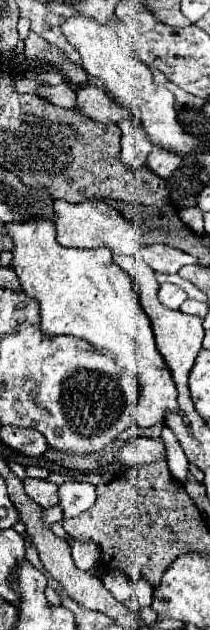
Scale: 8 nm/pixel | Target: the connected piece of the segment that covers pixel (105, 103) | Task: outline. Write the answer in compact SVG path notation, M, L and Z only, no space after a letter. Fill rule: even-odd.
M85 84L77 90L77 106L75 108L81 110L81 114L93 118L95 122L111 124L115 118L113 102L105 94L105 90L97 88L95 84Z

